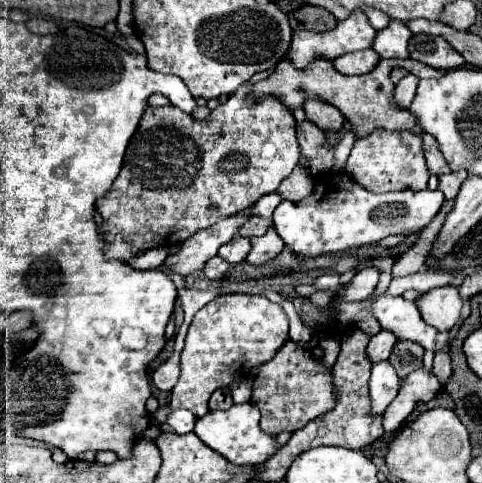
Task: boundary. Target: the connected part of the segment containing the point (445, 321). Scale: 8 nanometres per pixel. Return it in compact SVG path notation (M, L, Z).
M457 287L431 289L417 301L423 319L441 333L451 331L461 323L461 305L463 299Z

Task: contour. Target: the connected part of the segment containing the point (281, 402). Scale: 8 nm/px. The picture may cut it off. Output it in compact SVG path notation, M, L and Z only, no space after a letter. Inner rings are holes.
M287 341L271 361L257 367L253 377L251 405L261 411L261 429L265 429L265 433L297 431L307 421L335 405L335 395L331 389L331 371L325 369L315 357L307 355L301 345Z

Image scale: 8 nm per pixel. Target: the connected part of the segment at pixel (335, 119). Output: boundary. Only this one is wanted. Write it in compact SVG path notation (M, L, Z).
M309 97L309 101L305 101L303 109L305 109L307 119L323 131L325 129L339 131L345 125L345 117L341 115L341 111L337 111L333 105L329 105L317 97Z

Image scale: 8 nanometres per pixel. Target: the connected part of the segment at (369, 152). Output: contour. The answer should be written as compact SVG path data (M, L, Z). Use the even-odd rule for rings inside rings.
M377 129L373 133L369 133L367 137L361 137L353 145L345 173L371 193L401 191L401 189L413 189L413 191L427 189L429 171L427 171L425 157L423 157L421 135L413 133L413 131Z

